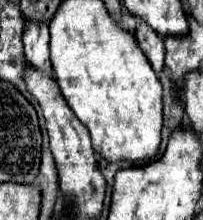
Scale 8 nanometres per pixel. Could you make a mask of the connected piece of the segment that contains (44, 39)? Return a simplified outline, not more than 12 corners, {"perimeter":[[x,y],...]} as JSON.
{"perimeter":[[26,21],[22,41],[28,63],[54,75],[48,25]]}

